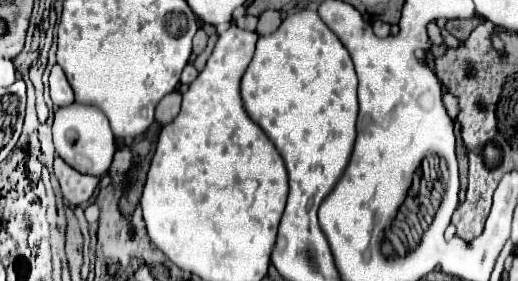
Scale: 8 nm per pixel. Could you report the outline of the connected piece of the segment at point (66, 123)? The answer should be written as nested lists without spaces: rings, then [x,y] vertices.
[[[73,102],[73,106],[63,106],[55,110],[53,142],[57,154],[65,162],[69,162],[69,166],[93,176],[105,176],[115,154],[115,136],[105,114],[101,114],[101,110],[97,110],[95,106],[85,106],[77,102]]]

